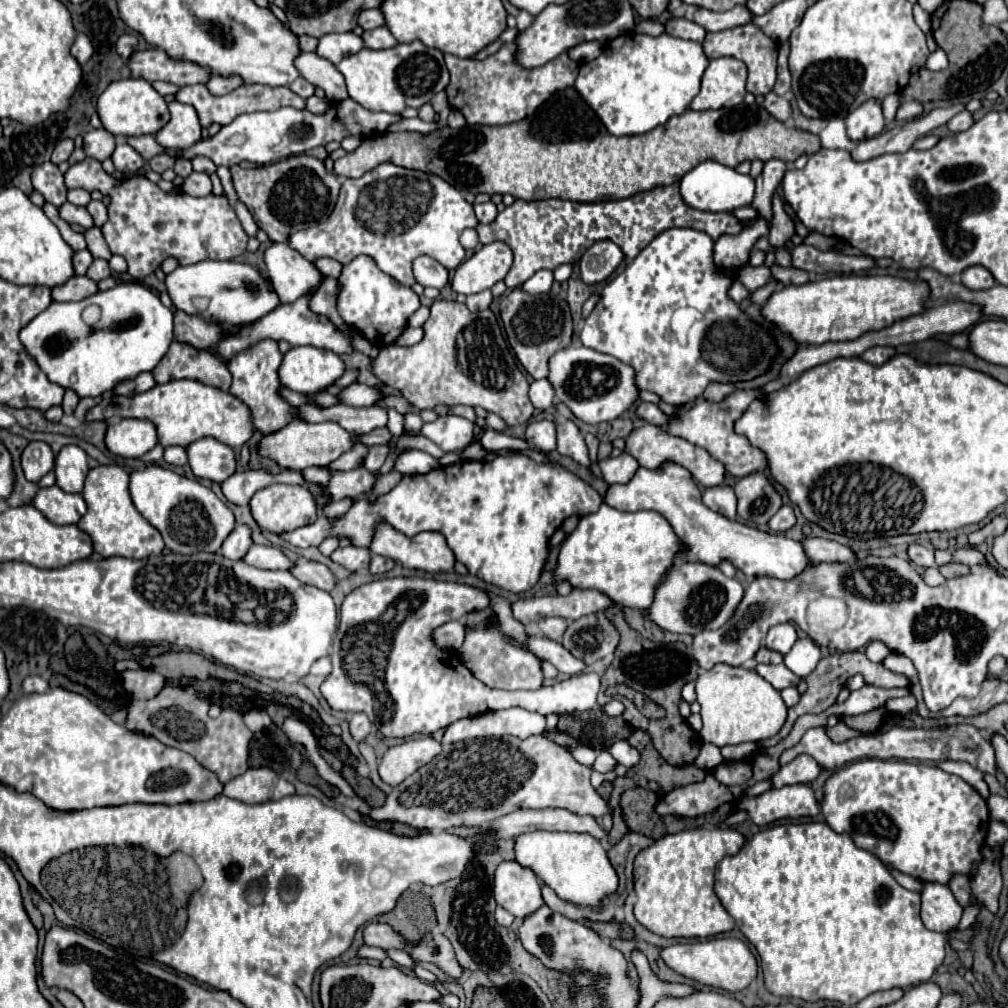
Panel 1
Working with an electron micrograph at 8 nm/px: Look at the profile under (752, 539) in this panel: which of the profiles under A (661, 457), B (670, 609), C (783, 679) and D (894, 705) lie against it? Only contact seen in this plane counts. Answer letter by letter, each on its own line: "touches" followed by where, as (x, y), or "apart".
A: touches (677, 464)
B: touches (698, 561)
C: apart
D: apart

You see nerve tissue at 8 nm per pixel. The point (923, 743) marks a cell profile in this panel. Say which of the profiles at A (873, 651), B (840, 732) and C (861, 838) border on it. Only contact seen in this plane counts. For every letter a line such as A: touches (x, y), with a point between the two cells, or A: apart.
A: apart
B: touches (838, 742)
C: touches (884, 759)

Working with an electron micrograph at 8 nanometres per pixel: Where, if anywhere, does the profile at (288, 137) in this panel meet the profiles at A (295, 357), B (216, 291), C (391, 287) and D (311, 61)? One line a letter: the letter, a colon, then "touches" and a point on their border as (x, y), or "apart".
A: apart
B: apart
C: apart
D: touches (339, 101)

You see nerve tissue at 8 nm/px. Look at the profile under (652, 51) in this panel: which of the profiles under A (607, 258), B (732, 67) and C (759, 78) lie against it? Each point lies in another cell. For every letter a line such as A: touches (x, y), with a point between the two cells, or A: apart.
A: apart
B: touches (700, 84)
C: touches (704, 52)

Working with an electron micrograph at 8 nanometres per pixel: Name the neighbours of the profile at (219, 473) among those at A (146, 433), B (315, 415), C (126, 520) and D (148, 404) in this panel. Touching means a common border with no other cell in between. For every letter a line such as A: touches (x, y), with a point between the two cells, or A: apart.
A: apart
B: apart
C: apart
D: touches (213, 438)

